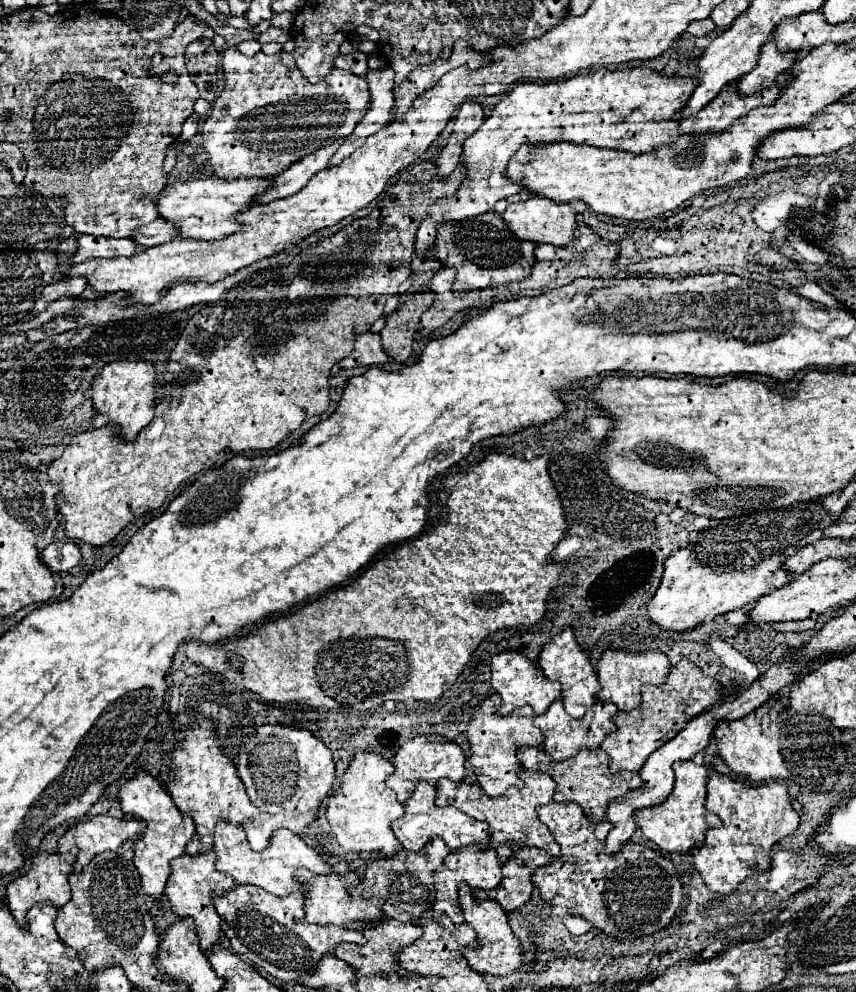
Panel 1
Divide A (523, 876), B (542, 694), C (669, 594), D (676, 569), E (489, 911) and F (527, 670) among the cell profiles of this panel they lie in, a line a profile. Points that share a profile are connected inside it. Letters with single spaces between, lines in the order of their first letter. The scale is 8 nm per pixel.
A
B F
C D
E

